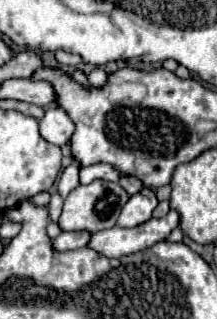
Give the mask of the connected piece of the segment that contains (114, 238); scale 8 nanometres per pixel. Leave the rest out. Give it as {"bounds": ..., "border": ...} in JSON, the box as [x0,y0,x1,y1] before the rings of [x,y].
{"bounds":[87,209,179,257],"border":[[[171,209],[165,217],[145,221],[143,225],[137,225],[133,229],[123,229],[115,225],[111,229],[97,231],[91,235],[87,247],[105,257],[123,257],[149,249],[159,241],[165,241],[167,235],[177,225],[179,225],[179,213]]]}

